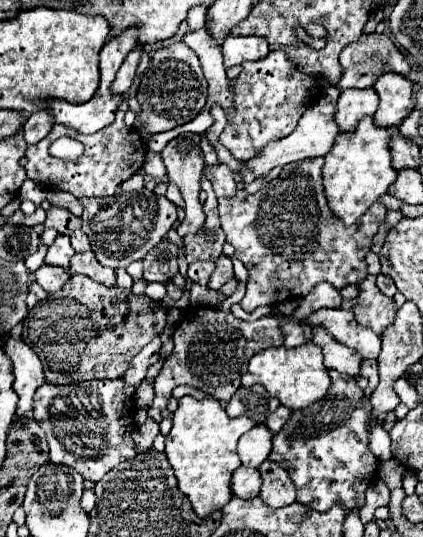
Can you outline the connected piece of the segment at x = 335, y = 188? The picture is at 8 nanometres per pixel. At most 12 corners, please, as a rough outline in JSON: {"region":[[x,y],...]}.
{"region":[[362,118],[322,168],[328,208],[352,226],[396,180],[390,130]]}

